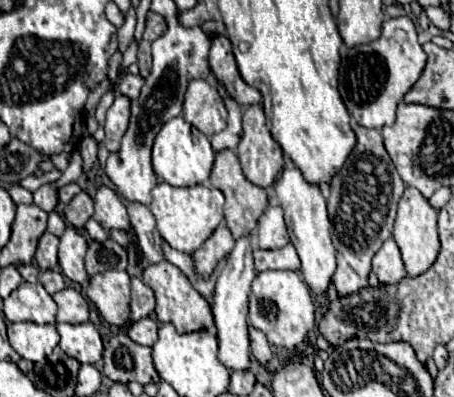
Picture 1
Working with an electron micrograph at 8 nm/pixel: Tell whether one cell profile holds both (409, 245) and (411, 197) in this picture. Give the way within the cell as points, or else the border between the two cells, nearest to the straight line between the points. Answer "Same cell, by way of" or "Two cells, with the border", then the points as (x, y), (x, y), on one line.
Same cell, by way of (413, 223)

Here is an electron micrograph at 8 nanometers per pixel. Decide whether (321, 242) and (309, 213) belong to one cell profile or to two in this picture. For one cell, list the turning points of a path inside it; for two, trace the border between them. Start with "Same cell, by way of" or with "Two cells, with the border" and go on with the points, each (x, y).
Same cell, by way of (314, 241)

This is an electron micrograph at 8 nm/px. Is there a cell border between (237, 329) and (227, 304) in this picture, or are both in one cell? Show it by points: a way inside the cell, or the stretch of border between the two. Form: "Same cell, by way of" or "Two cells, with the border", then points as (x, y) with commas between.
Same cell, by way of (237, 317)

